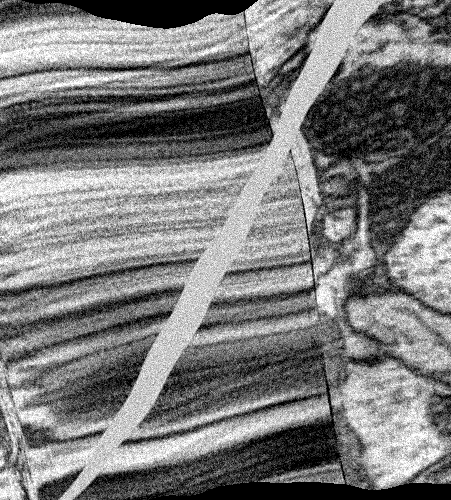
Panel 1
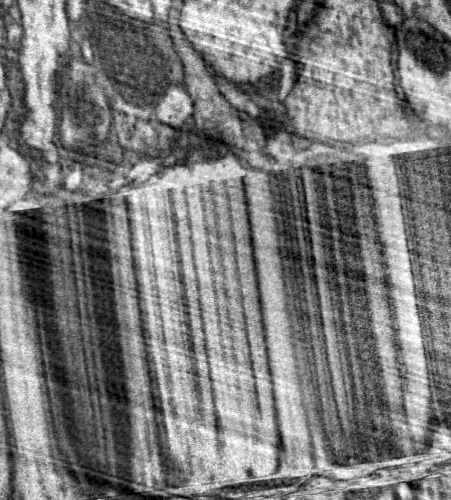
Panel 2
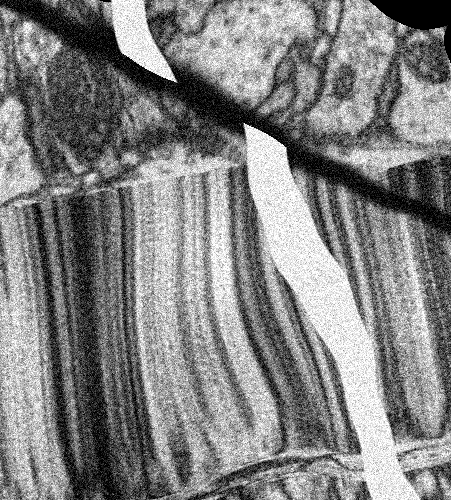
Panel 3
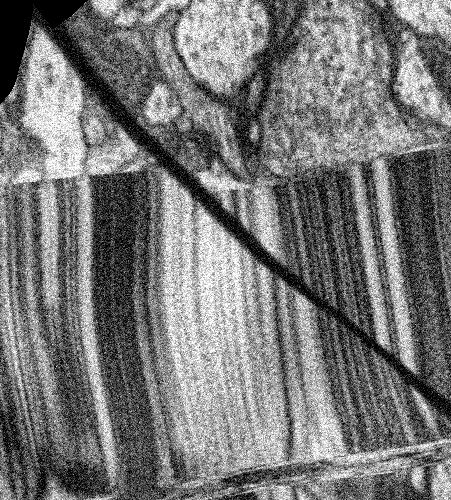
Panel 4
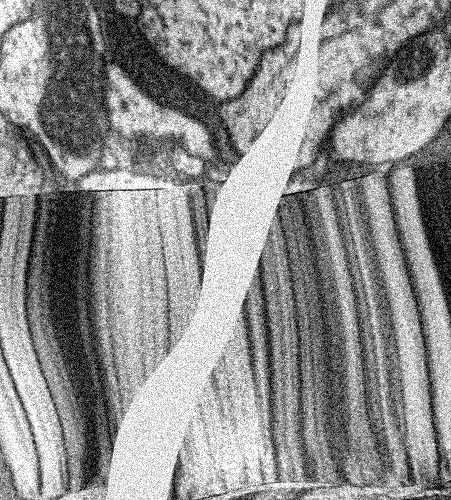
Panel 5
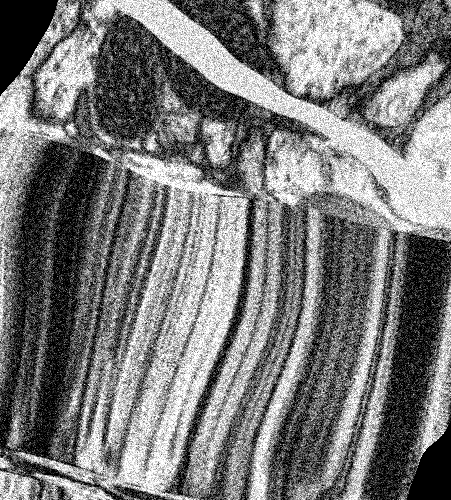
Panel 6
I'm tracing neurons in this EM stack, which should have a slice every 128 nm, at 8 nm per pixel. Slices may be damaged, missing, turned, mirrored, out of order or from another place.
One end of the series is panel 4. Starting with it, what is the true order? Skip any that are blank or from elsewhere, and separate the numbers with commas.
4, 2, 3, 6, 1, 5

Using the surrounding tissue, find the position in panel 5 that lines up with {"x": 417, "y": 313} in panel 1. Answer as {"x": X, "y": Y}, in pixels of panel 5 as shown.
{"x": 285, "y": 75}

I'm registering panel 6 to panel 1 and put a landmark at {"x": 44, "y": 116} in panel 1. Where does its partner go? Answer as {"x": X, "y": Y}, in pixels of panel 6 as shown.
{"x": 38, "y": 365}

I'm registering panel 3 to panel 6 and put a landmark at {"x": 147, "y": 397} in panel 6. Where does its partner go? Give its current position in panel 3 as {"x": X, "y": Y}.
{"x": 201, "y": 387}

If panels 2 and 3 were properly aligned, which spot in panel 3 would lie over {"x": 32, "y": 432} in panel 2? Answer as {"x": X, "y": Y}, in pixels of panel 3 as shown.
{"x": 17, "y": 434}

